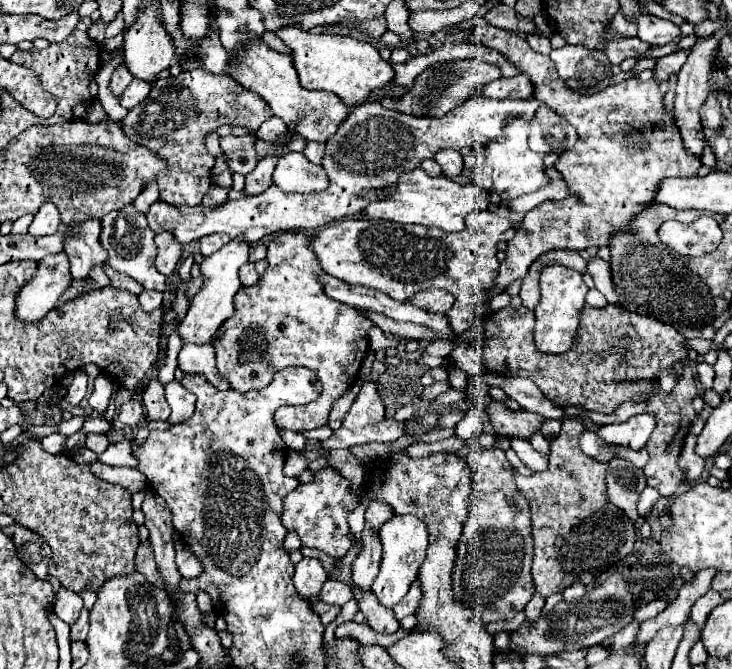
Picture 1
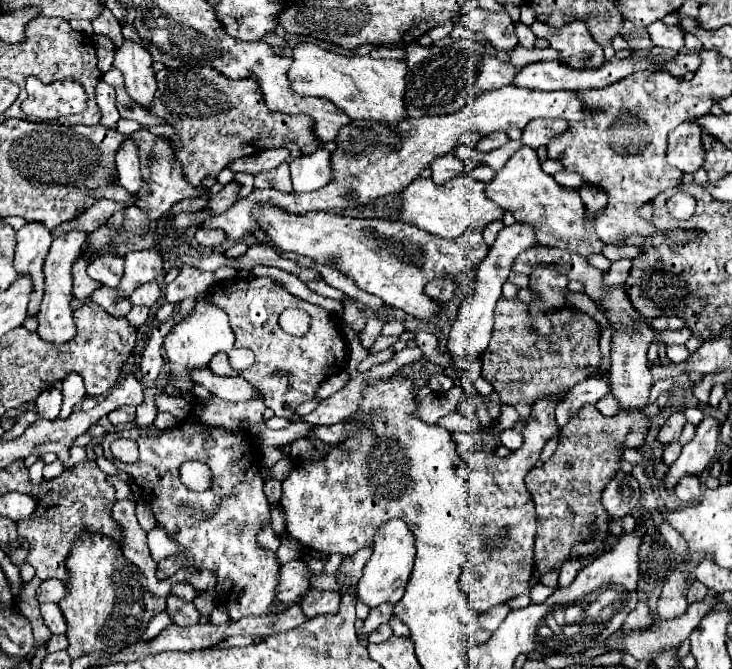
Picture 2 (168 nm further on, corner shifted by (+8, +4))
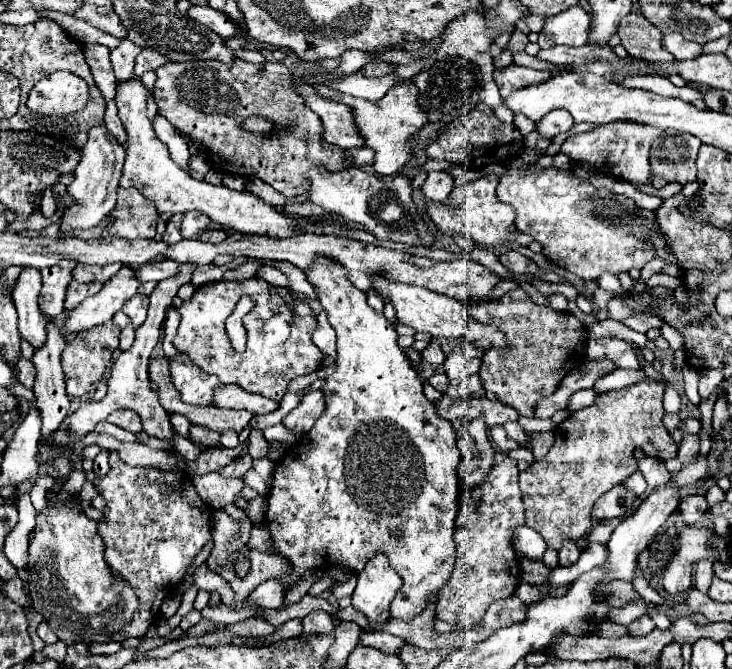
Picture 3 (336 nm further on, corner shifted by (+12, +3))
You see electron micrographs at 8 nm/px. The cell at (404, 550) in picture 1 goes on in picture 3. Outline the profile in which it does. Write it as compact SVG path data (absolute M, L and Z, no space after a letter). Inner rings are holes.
M376 552L366 568L358 572L358 584L352 594L352 606L364 612L372 626L390 618L390 602L402 588L400 574L390 566L388 556Z

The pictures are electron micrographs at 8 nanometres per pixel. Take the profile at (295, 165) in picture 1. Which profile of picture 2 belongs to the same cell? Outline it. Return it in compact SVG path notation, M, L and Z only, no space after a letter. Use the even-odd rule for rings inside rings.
M320 149L314 155L302 155L290 163L292 187L296 193L316 191L332 181L330 151Z

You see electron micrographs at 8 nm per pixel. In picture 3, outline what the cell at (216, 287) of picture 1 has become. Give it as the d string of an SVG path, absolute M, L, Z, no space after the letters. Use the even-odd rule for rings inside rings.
M178 352L178 356L168 358L172 384L180 392L182 402L186 404L212 404L212 392L220 386L216 376L206 374L200 366L196 366L186 352Z

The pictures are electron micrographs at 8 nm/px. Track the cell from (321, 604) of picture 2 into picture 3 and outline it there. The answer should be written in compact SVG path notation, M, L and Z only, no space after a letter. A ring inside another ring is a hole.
M326 610L310 612L308 616L302 618L302 626L304 626L302 634L324 634L324 632L332 632L334 630L332 616Z

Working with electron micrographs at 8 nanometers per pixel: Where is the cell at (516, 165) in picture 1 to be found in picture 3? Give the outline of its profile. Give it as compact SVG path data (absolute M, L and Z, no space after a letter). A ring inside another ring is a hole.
M524 164L522 168L508 166L500 178L496 194L500 202L516 208L516 228L522 234L532 236L542 246L544 256L552 258L558 266L574 272L586 282L596 282L602 272L620 274L632 268L642 270L644 264L650 262L658 252L666 262L676 262L676 258L668 252L664 238L660 236L660 228L656 228L656 216L652 210L638 208L628 196L612 194L606 188L596 188L594 192L594 186L588 180L576 180L576 176L566 170L538 170L534 164Z

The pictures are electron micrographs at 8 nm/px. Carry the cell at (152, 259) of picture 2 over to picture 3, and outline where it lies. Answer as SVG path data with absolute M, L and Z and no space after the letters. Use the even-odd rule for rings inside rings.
M124 264L120 272L112 276L96 296L84 300L68 314L64 324L66 332L82 332L108 322L124 306L124 302L138 292L140 284L142 282L136 278L136 270Z

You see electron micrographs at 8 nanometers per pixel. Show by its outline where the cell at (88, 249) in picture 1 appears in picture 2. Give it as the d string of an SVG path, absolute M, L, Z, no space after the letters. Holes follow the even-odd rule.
M84 257L76 259L74 261L74 269L72 269L72 275L74 275L74 285L72 285L72 295L80 301L88 301L88 297L100 289L102 285L98 281L92 281L88 275L86 275L86 267L88 267L88 261Z

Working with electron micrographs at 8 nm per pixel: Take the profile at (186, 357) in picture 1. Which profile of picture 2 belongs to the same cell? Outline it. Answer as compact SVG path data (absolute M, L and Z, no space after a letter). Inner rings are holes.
M196 369L192 371L192 379L200 385L204 385L212 395L224 399L224 401L250 401L260 397L260 393L242 377L218 377L210 369Z

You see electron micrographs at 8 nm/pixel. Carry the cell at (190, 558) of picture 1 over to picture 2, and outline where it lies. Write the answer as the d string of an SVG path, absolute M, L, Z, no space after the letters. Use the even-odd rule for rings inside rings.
M154 527L150 533L148 533L148 547L150 547L150 553L152 553L152 559L154 561L162 561L166 559L168 555L174 555L174 553L184 553L184 549L178 547L176 541L172 541L164 529L160 527Z

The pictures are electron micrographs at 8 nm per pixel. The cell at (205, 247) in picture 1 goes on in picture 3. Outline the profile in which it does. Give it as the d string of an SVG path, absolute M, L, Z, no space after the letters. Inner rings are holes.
M208 228L208 230L204 230L202 232L202 236L200 236L200 240L204 240L204 242L222 242L224 238L226 238L228 234L226 234L226 230L222 230L222 228Z

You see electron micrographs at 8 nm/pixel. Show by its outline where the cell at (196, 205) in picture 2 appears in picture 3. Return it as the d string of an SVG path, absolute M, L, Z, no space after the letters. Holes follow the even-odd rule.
M174 214L174 216L168 220L166 232L162 234L162 240L164 240L164 242L176 244L176 242L182 238L182 234L180 234L180 230L178 230L178 226L182 224L182 220L184 220L184 214Z

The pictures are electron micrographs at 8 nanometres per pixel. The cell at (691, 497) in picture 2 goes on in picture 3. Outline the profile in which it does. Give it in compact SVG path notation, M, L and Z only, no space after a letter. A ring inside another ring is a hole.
M686 496L686 498L682 498L682 502L678 506L680 514L684 516L684 522L690 526L702 518L706 508L708 508L708 504L706 504L704 496Z

